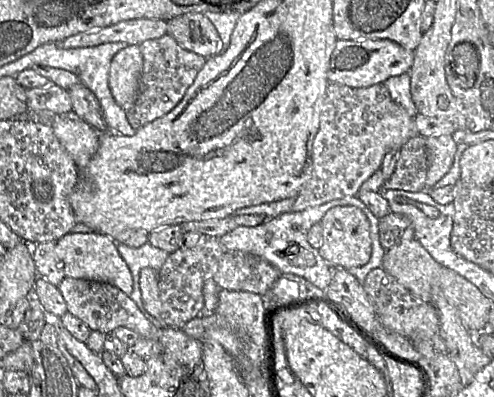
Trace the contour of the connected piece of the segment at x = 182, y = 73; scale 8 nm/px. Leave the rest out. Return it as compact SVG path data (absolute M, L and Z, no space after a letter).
M169 34L147 40L139 47L143 67L138 95L132 108L126 111L128 122L136 130L170 112L182 100L207 60L202 55L184 49Z

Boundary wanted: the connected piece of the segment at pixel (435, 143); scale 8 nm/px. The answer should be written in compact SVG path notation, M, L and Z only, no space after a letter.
M440 135L426 138L428 150L428 173L426 189L433 189L436 183L451 169L457 151L455 135Z

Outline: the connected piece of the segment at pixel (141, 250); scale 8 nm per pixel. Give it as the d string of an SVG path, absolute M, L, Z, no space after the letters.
M146 242L144 245L133 248L124 243L117 243L118 252L128 264L133 277L133 290L129 295L132 301L136 303L143 315L156 327L166 327L158 318L150 314L142 301L140 289L140 272L145 267L151 267L159 270L170 255L169 252L157 248Z

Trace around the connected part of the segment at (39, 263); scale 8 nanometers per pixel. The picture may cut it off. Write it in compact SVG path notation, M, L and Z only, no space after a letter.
M56 241L31 245L31 255L39 277L56 286L66 277L64 262L56 254Z

